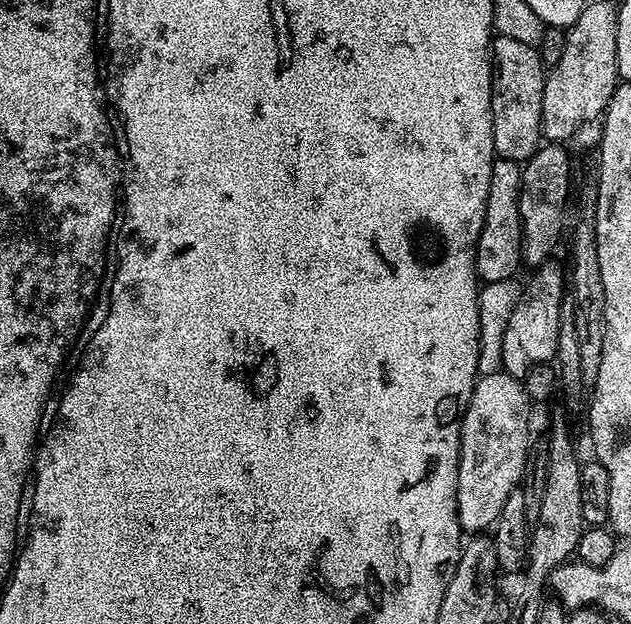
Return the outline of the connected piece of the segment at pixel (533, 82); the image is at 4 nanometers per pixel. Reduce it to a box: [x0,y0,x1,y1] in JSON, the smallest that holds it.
[492,36,546,163]

